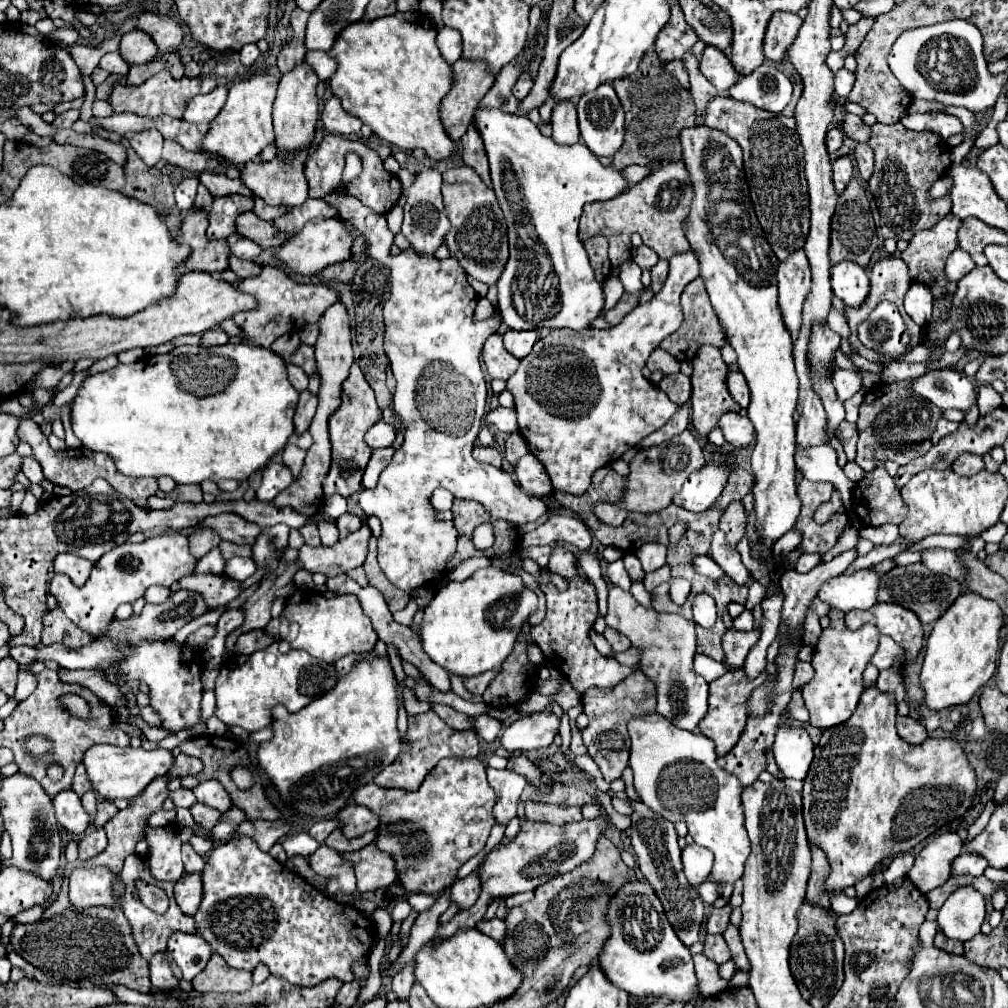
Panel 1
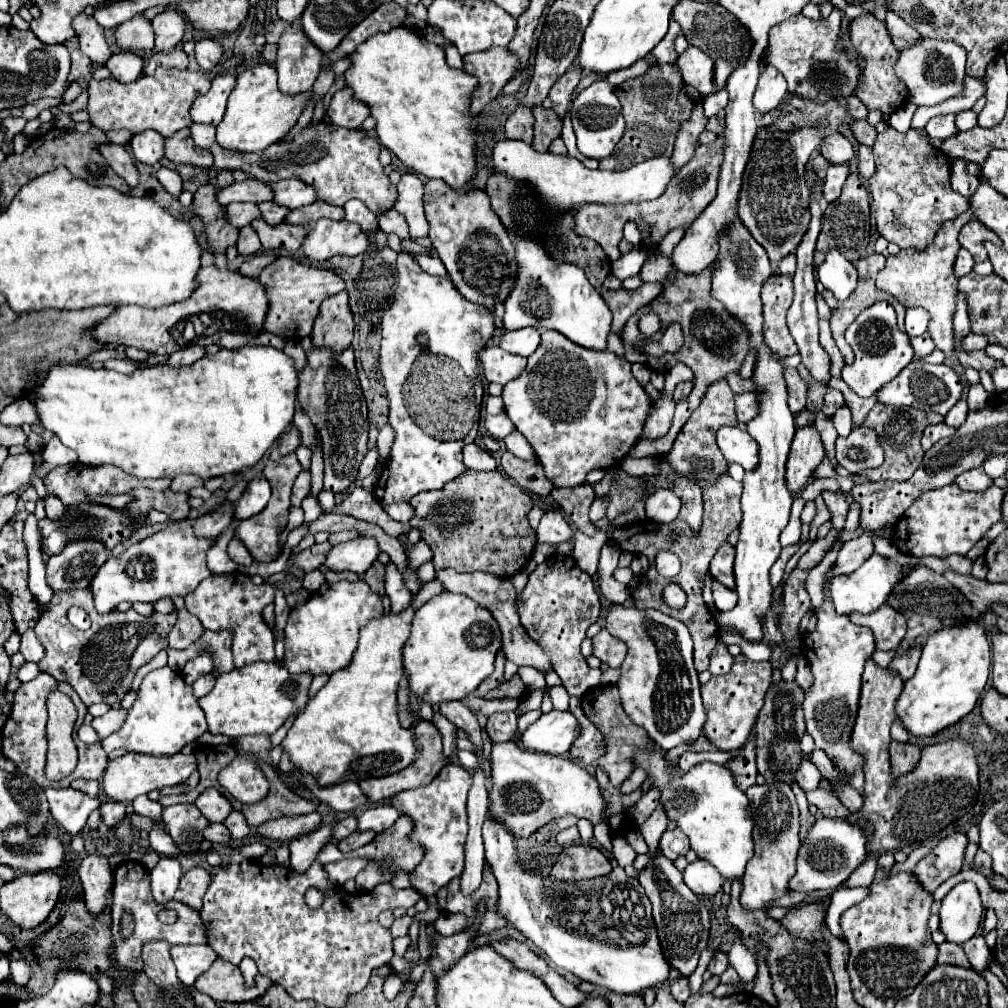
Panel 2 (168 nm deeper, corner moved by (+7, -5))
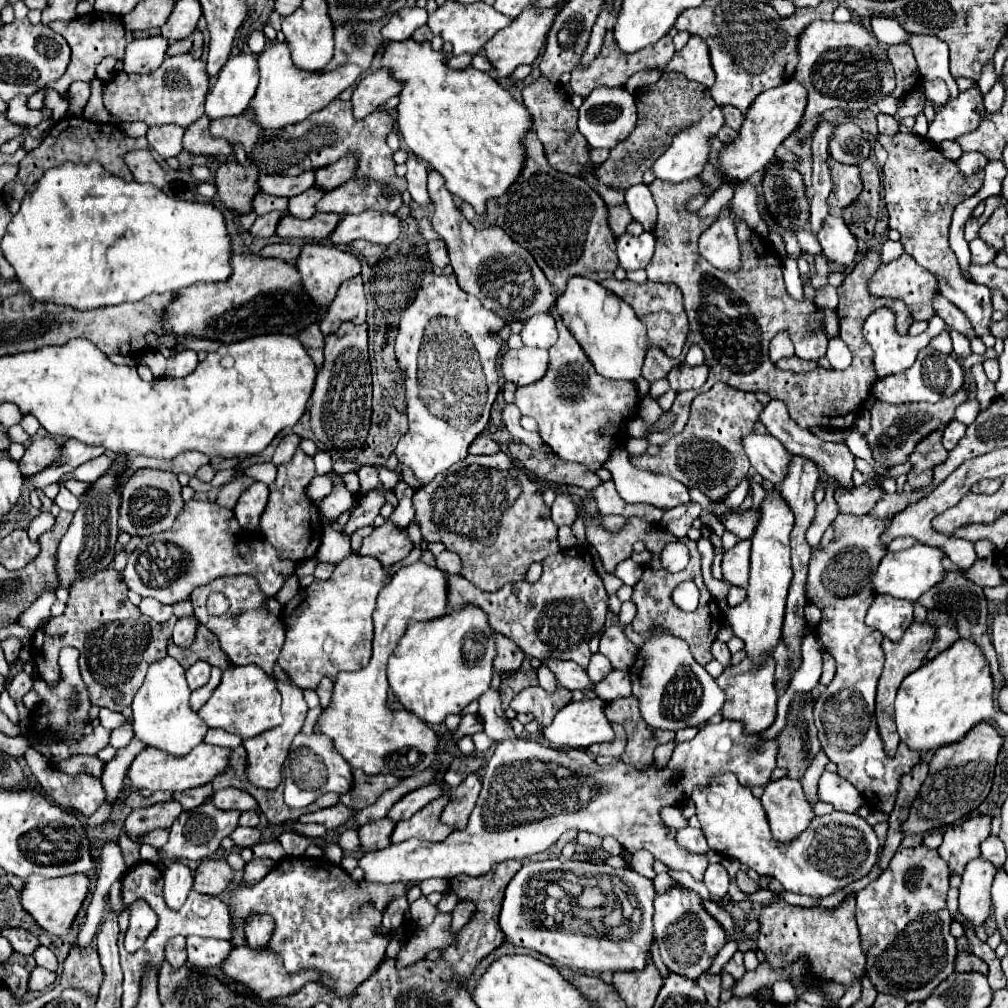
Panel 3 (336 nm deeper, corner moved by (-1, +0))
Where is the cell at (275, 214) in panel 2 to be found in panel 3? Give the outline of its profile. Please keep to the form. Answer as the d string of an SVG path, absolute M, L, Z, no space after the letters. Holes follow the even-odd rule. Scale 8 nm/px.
M312 187L308 193L300 193L296 197L290 199L288 203L288 213L300 219L308 219L316 213L316 203L324 197L324 191L320 191L318 187Z

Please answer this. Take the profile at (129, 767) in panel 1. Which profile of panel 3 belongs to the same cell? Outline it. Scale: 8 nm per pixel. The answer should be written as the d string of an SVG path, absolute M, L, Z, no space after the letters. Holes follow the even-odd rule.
M200 743L194 747L188 755L176 757L168 755L164 751L156 751L152 747L146 747L130 765L128 769L128 779L136 789L150 789L150 791L186 791L194 787L202 787L210 783L224 767L228 767L228 747L214 747L208 743Z

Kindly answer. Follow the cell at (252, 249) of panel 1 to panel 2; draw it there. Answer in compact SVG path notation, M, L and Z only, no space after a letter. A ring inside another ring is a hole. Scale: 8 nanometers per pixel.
M244 226L240 228L240 236L238 236L238 242L236 242L236 248L238 248L238 254L248 258L248 256L254 256L260 252L260 240L256 236L256 232L250 228L250 226Z

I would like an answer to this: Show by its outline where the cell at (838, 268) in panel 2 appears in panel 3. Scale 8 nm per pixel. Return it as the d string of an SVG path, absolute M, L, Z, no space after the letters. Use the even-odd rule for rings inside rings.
M828 215L818 231L818 241L824 255L830 261L852 267L856 257L856 237L848 231L848 225L840 215Z

